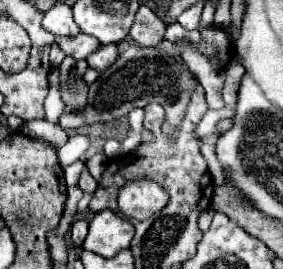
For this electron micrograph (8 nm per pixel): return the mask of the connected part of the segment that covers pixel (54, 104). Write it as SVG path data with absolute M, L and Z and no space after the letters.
M58 70L50 72L50 92L44 102L46 120L52 124L58 124L58 118L64 114L64 104L60 102L60 90L58 90Z

